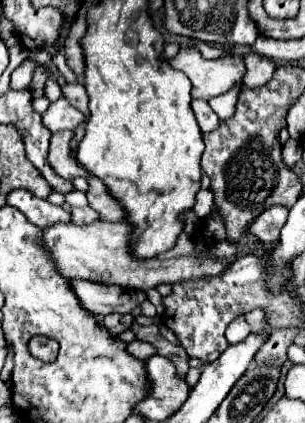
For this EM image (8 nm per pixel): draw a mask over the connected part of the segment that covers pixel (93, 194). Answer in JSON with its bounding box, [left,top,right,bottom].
[86,176,126,222]

